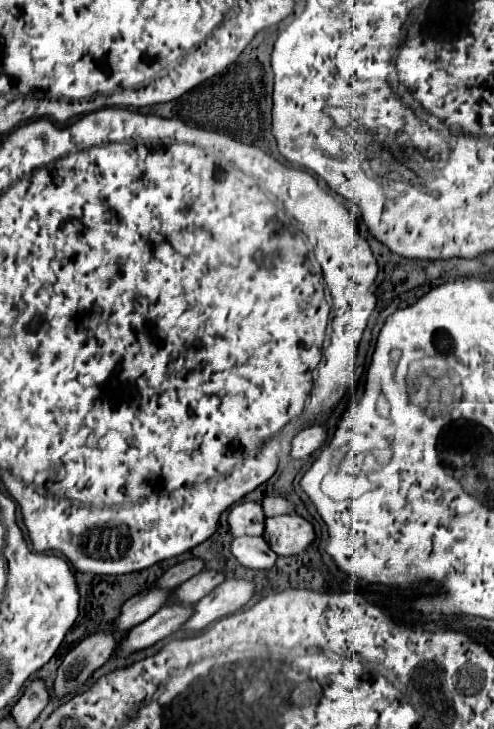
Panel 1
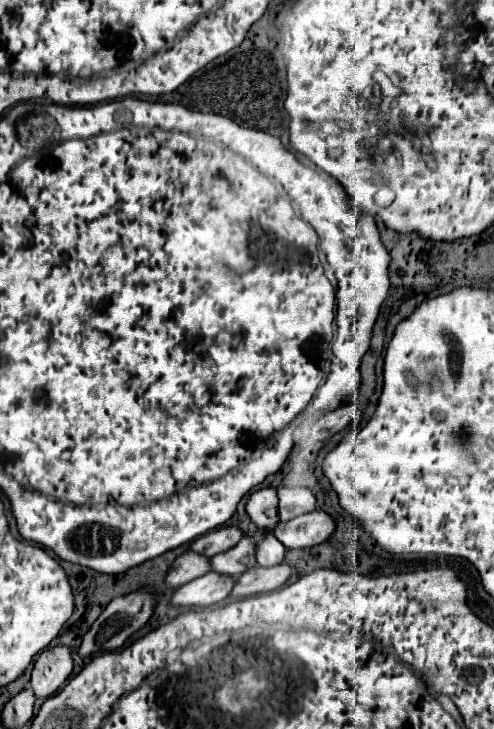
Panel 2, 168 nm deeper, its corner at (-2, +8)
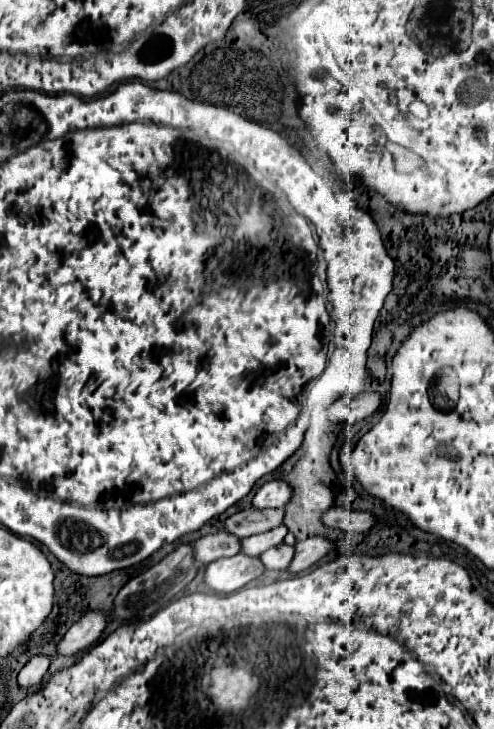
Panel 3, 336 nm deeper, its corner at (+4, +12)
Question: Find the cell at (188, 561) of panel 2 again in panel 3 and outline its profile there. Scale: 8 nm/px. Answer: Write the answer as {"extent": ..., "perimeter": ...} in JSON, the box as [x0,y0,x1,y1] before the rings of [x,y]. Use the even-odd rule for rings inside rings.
{"extent":[193,532,239,566],"perimeter":[[[225,532],[207,534],[193,542],[195,562],[199,562],[201,566],[207,566],[225,556],[235,556],[237,552],[239,552],[239,538],[227,536]]]}

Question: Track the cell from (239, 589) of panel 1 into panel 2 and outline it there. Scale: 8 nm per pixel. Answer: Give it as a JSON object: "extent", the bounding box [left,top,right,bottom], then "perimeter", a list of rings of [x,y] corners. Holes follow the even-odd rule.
{"extent":[231,562,295,598],"perimeter":[[[287,562],[279,564],[279,566],[271,566],[271,568],[263,568],[263,566],[255,566],[247,572],[243,572],[237,578],[237,584],[231,592],[231,596],[235,598],[243,598],[243,596],[253,596],[259,592],[271,592],[281,588],[291,576],[295,574],[295,568]]]}

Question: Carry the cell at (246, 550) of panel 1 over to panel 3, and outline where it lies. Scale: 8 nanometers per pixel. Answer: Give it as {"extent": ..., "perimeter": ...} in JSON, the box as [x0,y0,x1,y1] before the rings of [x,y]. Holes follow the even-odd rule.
{"extent":[259,544,295,570],"perimeter":[[[279,544],[279,546],[273,546],[267,552],[263,552],[259,558],[265,564],[265,568],[269,568],[269,570],[285,570],[287,564],[291,562],[293,552],[295,552],[293,546]]]}

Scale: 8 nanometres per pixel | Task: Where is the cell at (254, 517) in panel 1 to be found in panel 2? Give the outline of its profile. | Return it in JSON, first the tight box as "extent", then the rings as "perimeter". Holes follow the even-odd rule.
{"extent":[247,488,277,528],"perimeter":[[[263,488],[249,496],[247,514],[257,528],[273,528],[277,524],[277,488]]]}

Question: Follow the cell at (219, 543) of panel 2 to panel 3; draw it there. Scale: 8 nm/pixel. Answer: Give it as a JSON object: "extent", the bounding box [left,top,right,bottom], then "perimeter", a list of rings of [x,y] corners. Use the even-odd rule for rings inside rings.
{"extent":[221,510,283,538],"perimeter":[[[241,510],[233,516],[229,516],[223,522],[221,532],[233,534],[237,538],[247,538],[251,534],[259,534],[265,530],[271,530],[283,522],[283,510]]]}

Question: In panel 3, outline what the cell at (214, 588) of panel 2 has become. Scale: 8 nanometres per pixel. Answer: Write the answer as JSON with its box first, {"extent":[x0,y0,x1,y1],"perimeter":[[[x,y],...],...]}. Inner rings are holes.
{"extent":[203,554,265,594],"perimeter":[[[237,554],[231,558],[219,558],[217,562],[211,562],[205,568],[203,582],[205,586],[209,586],[209,590],[217,594],[229,594],[259,578],[263,570],[265,568],[259,558],[247,560],[247,556]]]}

